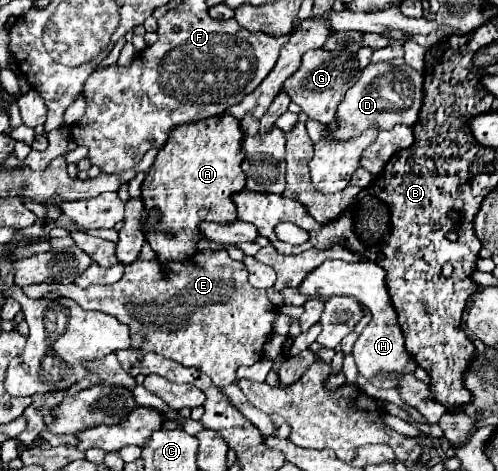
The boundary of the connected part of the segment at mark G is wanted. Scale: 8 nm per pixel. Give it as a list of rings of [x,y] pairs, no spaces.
[[[310,50],[304,54],[300,70],[284,82],[282,90],[290,96],[292,102],[302,106],[308,118],[320,124],[328,124],[334,120],[334,114],[336,114],[334,108],[344,100],[344,94],[352,88],[352,82],[356,82],[356,76],[360,76],[356,54]]]

